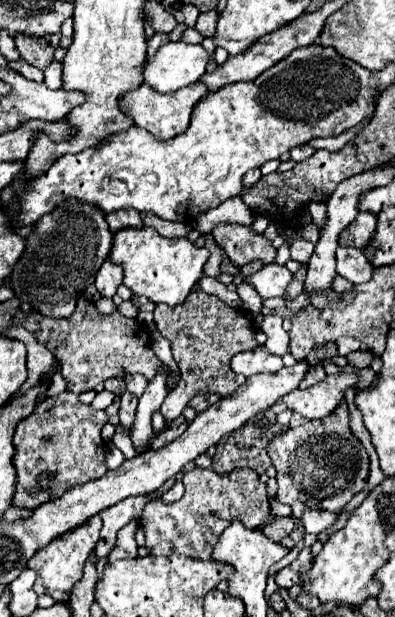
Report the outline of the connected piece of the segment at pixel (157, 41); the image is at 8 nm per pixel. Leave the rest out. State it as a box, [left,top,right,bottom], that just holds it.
[146,32,170,60]

